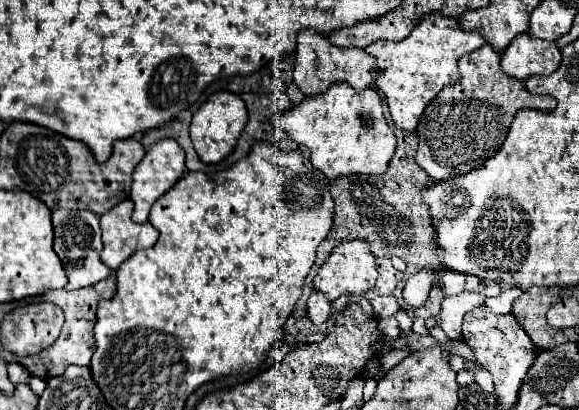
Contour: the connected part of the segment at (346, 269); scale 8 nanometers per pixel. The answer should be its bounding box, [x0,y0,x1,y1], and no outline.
[314,239,378,301]

